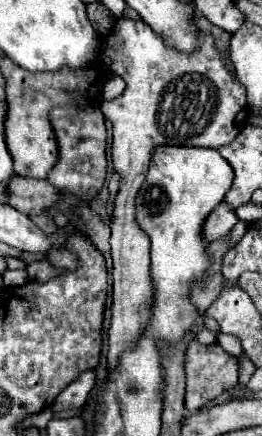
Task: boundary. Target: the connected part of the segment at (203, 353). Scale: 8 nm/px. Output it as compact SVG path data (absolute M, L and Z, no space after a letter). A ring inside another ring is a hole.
M192 340L186 352L186 410L194 412L214 400L218 394L234 388L238 384L238 360L224 352L218 344L202 346L198 340Z

